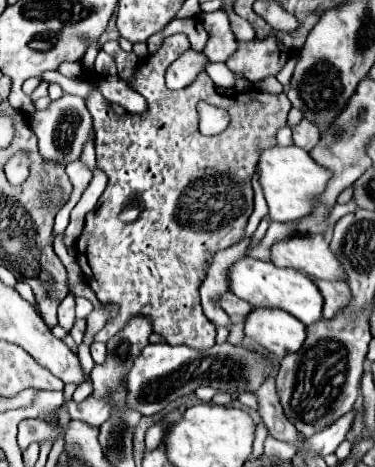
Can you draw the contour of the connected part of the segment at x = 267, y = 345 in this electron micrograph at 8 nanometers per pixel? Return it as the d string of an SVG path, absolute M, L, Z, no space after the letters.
M253 309L245 317L245 335L277 359L295 353L305 341L305 325L281 309Z

